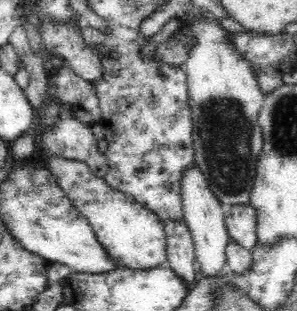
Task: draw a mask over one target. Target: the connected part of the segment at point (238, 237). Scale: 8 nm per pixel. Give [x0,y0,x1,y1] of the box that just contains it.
[225,203,257,250]

